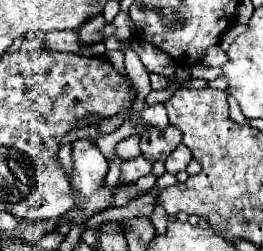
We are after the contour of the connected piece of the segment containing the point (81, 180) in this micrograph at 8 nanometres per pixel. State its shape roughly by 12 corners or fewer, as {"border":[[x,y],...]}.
{"border":[[89,138],[73,142],[69,184],[93,196],[107,176],[107,160]]}

